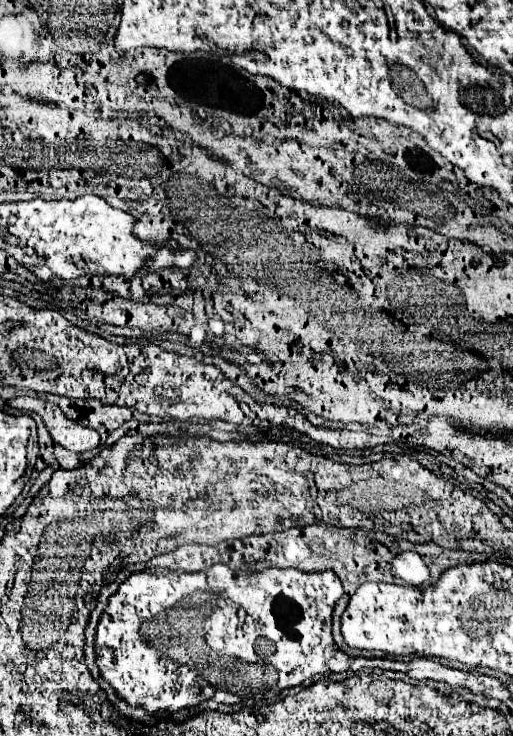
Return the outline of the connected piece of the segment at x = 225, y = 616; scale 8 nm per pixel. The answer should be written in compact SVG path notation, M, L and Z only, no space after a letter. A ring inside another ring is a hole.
M215 564L201 572L175 572L175 570L163 570L163 568L147 568L139 574L131 574L109 598L109 606L105 608L99 626L97 626L97 664L101 670L101 676L117 690L117 694L127 700L129 704L143 706L149 714L155 714L159 710L181 710L181 708L195 708L203 700L215 700L223 704L239 704L239 702L265 702L269 698L275 698L281 690L293 688L303 684L305 680L313 678L315 674L331 674L331 672L345 672L349 656L343 654L337 644L333 642L331 634L331 616L335 602L343 596L341 580L333 570L325 572L301 572L297 568L263 568L259 572L247 572L247 570L231 570L227 564Z

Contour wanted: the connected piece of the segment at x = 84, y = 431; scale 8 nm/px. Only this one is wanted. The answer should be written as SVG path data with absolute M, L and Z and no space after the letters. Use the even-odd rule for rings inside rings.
M17 396L17 398L9 398L5 404L17 410L39 414L47 424L47 430L51 432L53 440L72 452L83 453L99 446L99 432L81 426L75 420L69 420L67 416L63 416L63 410L59 410L55 404L47 400Z

